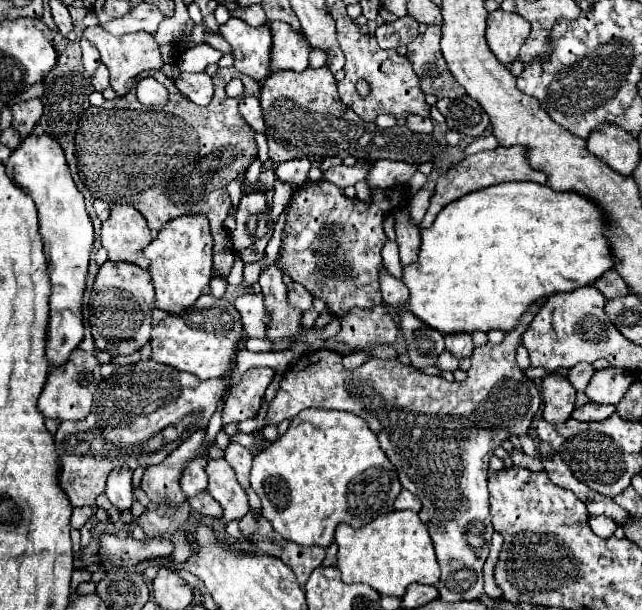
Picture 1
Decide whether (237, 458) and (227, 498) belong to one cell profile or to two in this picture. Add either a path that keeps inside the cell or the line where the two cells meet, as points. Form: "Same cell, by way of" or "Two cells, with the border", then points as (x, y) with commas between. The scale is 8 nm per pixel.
Two cells, with the border (223, 457), (225, 458), (225, 461), (227, 461), (227, 463), (233, 468), (237, 481), (245, 489)

